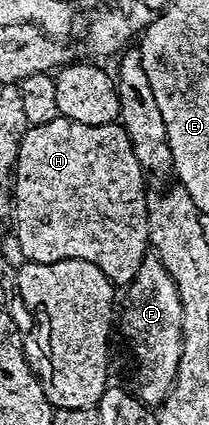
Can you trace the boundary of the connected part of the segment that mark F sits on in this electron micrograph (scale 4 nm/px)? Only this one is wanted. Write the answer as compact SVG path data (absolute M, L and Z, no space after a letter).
M147 253L136 277L125 288L126 308L121 308L120 323L122 319L122 335L126 338L126 343L130 346L130 351L134 354L134 387L132 394L141 403L154 409L158 404L166 400L166 395L172 389L176 369L180 365L180 349L182 348L182 330L180 329L180 293L176 293L176 281L164 269L164 265L159 261L157 255Z

